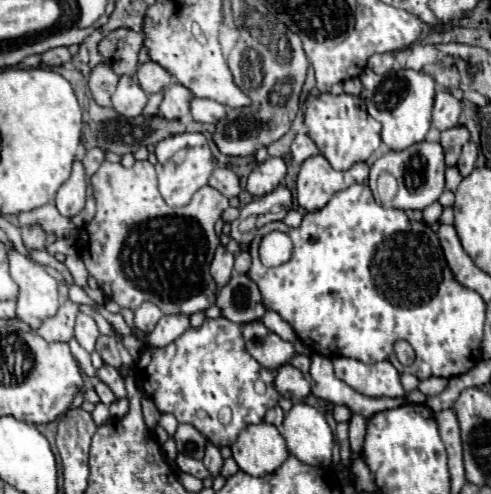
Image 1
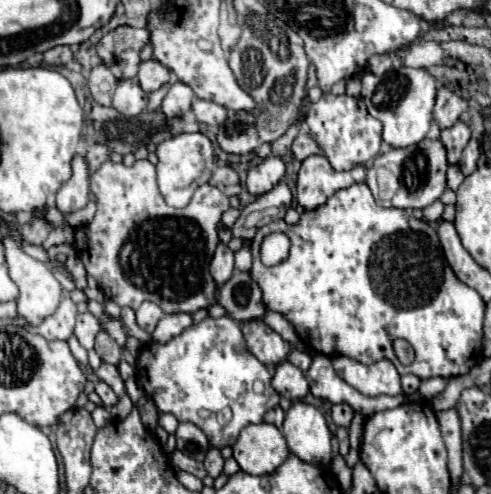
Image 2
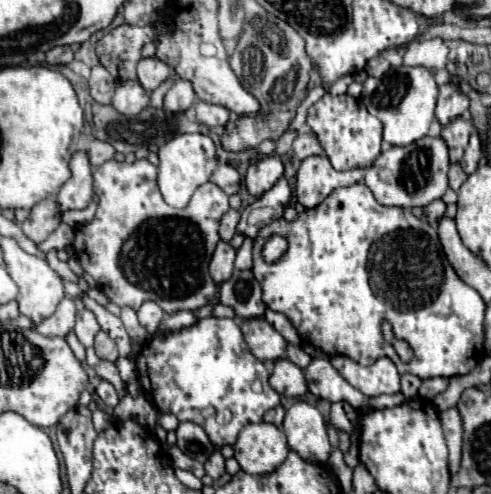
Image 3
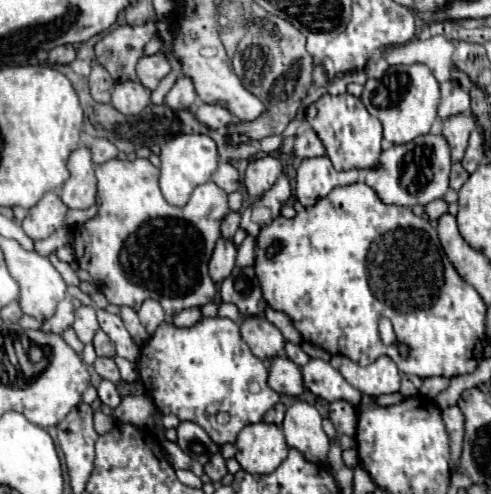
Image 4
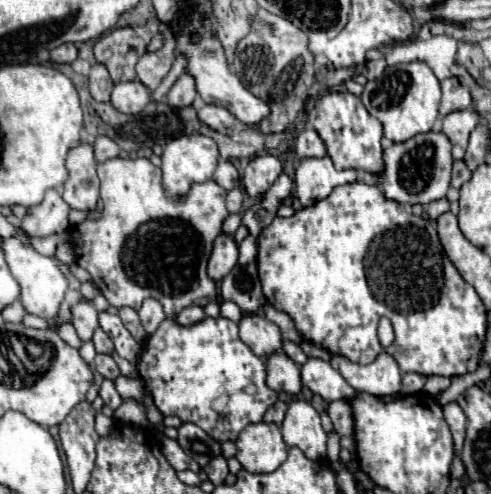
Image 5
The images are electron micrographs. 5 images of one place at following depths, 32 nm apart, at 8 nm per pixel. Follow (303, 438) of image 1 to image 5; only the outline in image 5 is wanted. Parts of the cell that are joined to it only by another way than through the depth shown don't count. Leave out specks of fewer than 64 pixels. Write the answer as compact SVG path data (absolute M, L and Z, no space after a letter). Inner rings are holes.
M294 400L282 422L286 446L300 448L310 460L326 458L326 432L320 424L320 414L304 400Z

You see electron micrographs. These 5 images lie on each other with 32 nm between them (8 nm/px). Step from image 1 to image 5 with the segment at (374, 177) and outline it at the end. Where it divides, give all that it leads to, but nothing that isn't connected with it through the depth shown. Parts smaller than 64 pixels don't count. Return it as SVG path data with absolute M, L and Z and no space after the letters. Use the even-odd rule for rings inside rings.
M424 132L416 134L406 142L392 144L384 150L384 162L386 170L384 174L364 174L366 184L380 186L384 196L390 200L396 200L400 204L430 204L434 200L440 200L446 196L450 188L452 178L452 144L444 132Z

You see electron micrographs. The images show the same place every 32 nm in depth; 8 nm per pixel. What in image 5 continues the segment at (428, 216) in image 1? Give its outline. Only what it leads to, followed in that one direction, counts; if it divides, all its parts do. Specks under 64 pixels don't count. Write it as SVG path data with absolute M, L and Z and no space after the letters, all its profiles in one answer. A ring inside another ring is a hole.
M446 198L436 200L436 202L432 202L432 204L426 206L426 212L428 212L430 218L438 218L440 214L444 214L444 212L448 212L448 210L450 210L450 202L448 202Z

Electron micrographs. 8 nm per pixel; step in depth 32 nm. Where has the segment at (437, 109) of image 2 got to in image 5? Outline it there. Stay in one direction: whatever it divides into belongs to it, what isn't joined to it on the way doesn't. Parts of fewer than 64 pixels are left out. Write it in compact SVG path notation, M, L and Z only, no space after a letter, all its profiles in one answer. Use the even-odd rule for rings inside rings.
M450 76L442 80L442 102L440 102L440 114L448 114L454 110L466 110L472 104L470 92L466 86L458 82L456 76Z

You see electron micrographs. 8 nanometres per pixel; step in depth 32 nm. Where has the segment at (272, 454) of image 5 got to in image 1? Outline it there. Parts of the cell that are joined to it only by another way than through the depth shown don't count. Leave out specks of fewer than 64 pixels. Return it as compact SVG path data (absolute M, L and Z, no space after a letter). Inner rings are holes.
M260 422L240 432L236 444L232 444L232 456L246 474L266 476L288 458L288 448L276 426Z

